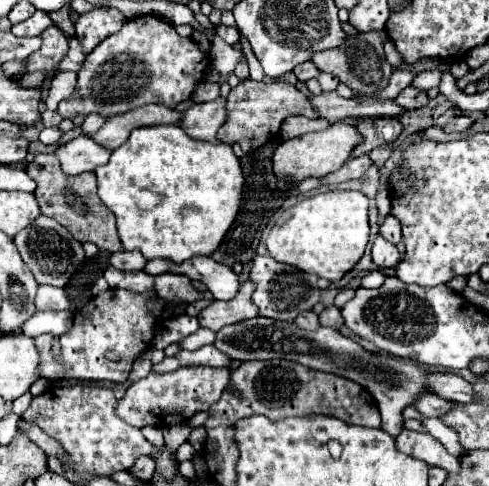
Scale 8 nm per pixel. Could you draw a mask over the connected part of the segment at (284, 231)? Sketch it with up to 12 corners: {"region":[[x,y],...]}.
{"region":[[326,191],[282,213],[280,263],[340,281],[364,255],[368,197]]}

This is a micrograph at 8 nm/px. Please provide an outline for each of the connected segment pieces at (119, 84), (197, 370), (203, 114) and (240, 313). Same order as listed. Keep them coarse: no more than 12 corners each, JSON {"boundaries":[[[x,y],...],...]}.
{"boundaries":[[[158,15],[86,55],[66,119],[176,107],[210,55]],[[180,367],[134,381],[116,401],[132,427],[208,411],[230,369]],[[226,99],[192,105],[180,127],[200,141],[216,141]],[[242,283],[232,301],[212,301],[198,315],[200,327],[220,331],[256,317],[254,283]]]}

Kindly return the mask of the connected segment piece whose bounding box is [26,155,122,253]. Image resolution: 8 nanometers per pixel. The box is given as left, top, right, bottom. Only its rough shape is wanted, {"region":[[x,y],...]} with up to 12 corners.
{"region":[[54,155],[26,173],[42,215],[80,243],[122,251],[96,175],[70,177]]}

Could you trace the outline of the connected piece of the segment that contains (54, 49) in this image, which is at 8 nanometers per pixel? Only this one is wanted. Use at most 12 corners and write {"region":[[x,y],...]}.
{"region":[[58,27],[46,29],[42,49],[26,59],[28,71],[58,71],[68,39]]}

